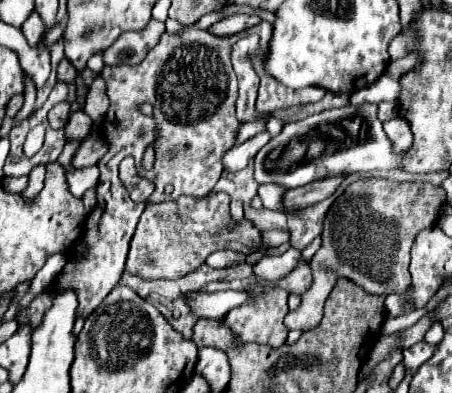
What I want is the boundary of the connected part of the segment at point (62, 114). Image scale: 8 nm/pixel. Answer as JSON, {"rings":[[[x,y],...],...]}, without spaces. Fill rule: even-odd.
{"rings":[[[63,101],[63,103],[55,105],[55,107],[49,111],[49,125],[51,125],[53,129],[63,129],[63,127],[67,125],[69,113],[71,113],[69,103],[65,103],[65,101]]]}

